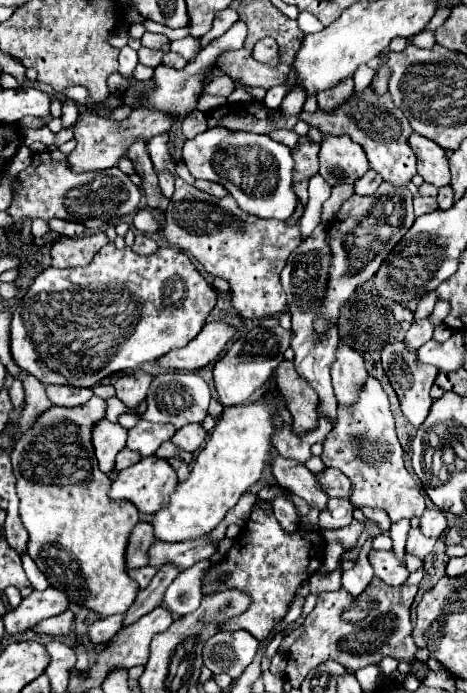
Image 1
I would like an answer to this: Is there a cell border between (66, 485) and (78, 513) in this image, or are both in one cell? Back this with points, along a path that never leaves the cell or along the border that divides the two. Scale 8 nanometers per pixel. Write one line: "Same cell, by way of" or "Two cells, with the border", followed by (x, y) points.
Same cell, by way of (77, 496)

